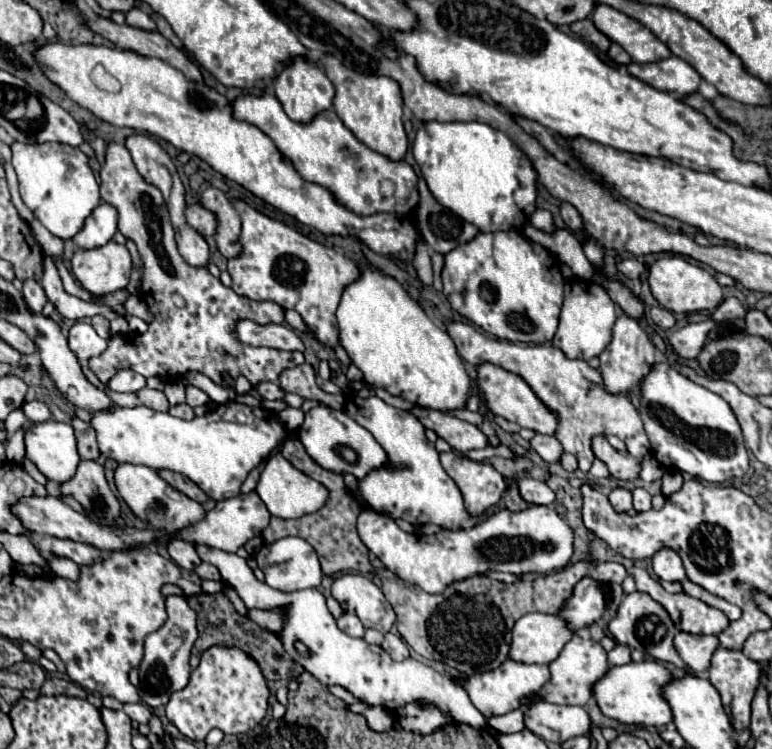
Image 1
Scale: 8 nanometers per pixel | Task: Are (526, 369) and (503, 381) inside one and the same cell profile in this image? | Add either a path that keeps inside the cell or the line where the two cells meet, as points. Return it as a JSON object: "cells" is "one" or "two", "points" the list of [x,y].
{"cells":"two","points":[[476,367],[481,363],[492,363],[502,367],[505,371],[519,375],[531,387],[533,393],[545,404],[545,407],[556,415]]}

